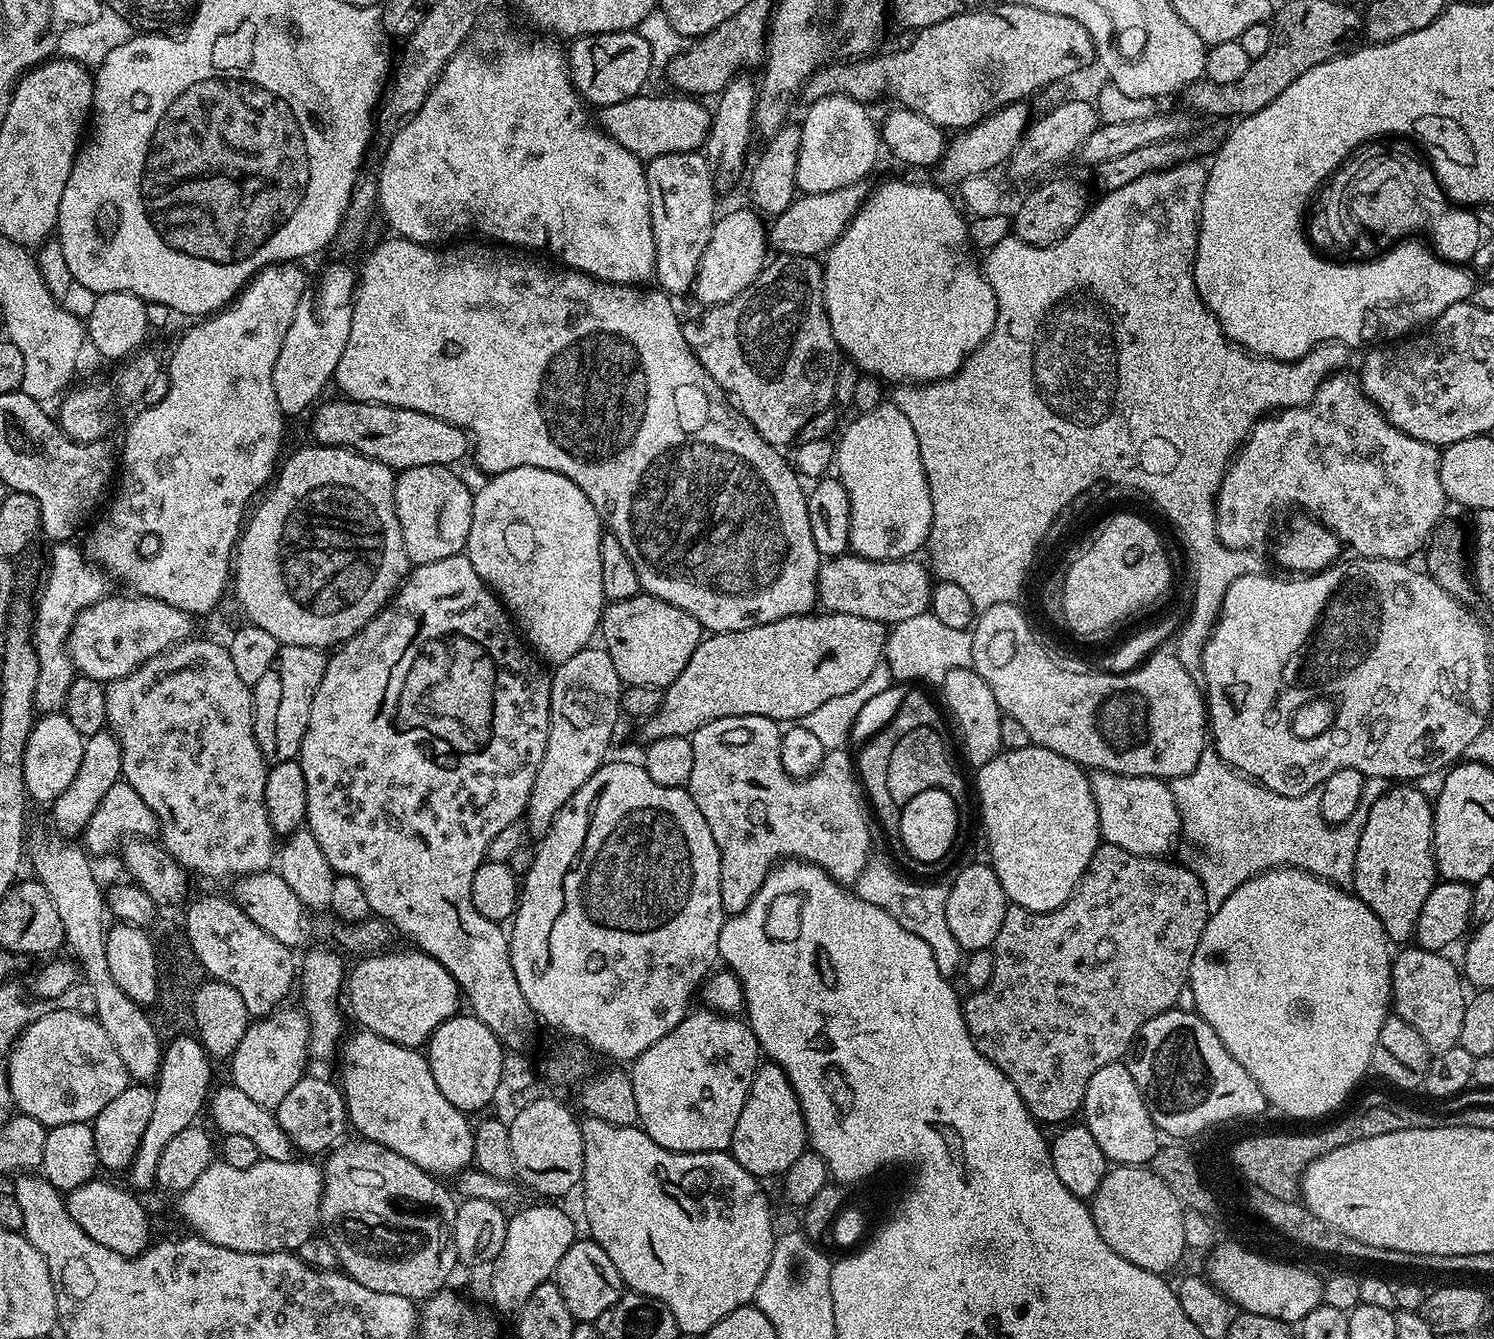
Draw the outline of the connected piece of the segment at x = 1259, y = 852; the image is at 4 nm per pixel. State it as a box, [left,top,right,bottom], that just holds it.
[1170,751,1368,910]

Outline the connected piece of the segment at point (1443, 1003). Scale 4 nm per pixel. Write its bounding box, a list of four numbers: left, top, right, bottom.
[1391,946,1465,1054]

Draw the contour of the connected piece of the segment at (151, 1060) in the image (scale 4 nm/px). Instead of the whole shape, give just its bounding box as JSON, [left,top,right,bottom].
[30,838,162,1085]

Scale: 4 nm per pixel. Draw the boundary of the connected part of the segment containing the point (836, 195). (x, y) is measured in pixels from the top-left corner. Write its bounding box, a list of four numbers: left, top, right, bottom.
[769,183,867,257]

